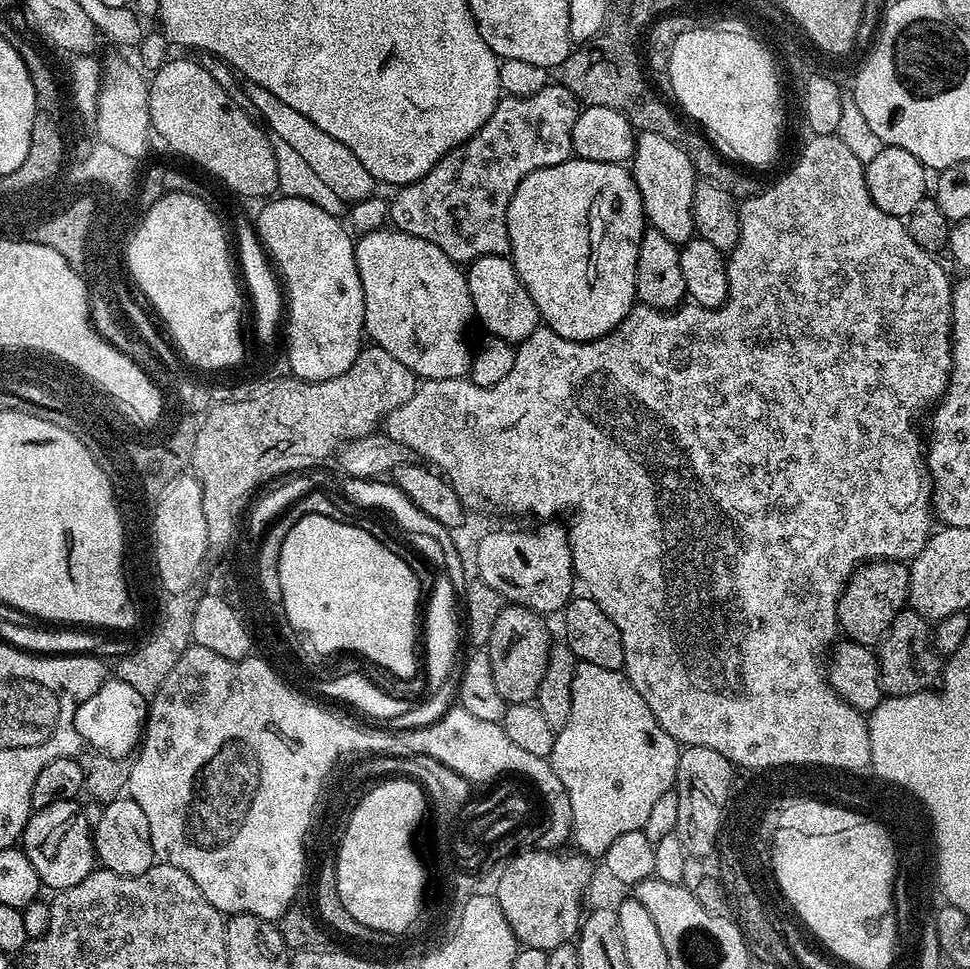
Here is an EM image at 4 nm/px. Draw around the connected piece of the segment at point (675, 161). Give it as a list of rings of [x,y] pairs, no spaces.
[[[640,132],[630,167],[632,183],[638,186],[643,219],[677,246],[693,239],[696,223],[692,217],[692,203],[698,173],[686,150],[662,134]]]

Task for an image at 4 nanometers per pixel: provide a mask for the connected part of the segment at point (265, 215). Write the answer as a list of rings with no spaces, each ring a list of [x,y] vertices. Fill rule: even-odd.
[[[281,195],[279,198],[272,198],[267,201],[268,204],[264,209],[259,209],[258,215],[255,217],[254,225],[259,233],[260,242],[263,244],[270,257],[271,263],[278,269],[279,279],[282,281],[283,291],[286,293],[286,332],[288,328],[288,368],[293,377],[298,380],[325,380],[326,378],[334,378],[338,374],[342,374],[346,370],[350,370],[350,366],[357,358],[360,357],[360,349],[362,347],[362,337],[365,335],[364,330],[364,295],[362,294],[362,282],[358,278],[358,266],[356,265],[356,246],[353,237],[350,235],[349,229],[335,216],[326,213],[324,209],[320,209],[312,202],[304,201],[302,198],[294,198]]]

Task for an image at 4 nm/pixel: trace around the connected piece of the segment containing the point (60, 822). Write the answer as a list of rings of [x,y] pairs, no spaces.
[[[63,800],[54,802],[54,806],[35,809],[24,827],[22,847],[26,858],[30,858],[30,866],[38,870],[45,889],[78,886],[98,864],[93,829],[88,826],[83,807],[76,800]]]

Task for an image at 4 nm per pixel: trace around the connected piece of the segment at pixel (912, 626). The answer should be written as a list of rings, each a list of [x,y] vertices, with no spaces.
[[[911,610],[899,612],[878,645],[880,687],[888,696],[909,696],[927,692],[942,675],[942,657],[932,646],[929,621]]]

